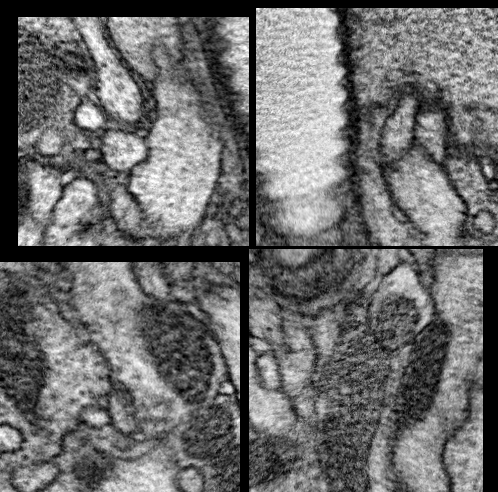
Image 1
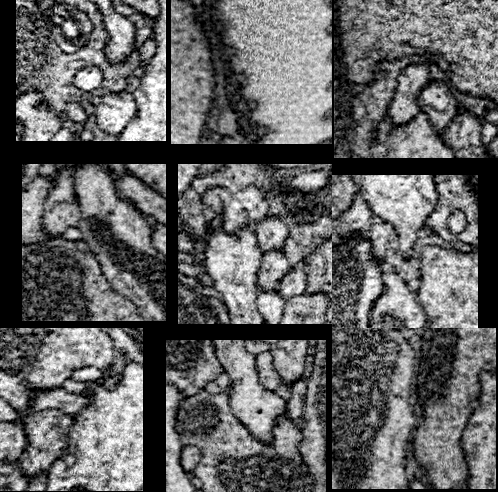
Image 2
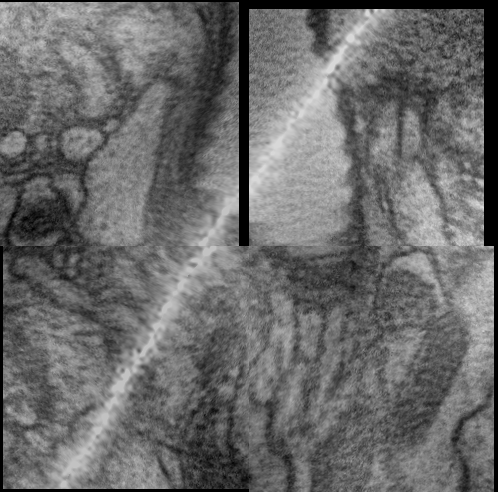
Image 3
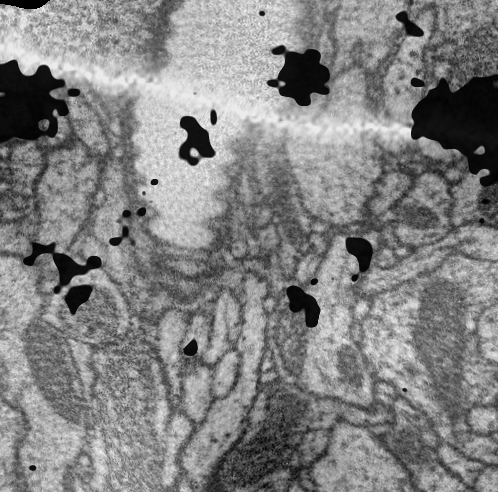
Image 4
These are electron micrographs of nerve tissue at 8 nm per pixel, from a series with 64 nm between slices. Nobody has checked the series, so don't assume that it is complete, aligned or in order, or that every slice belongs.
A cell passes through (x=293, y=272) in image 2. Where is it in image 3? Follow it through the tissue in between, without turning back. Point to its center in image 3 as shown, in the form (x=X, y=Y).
(x=310, y=330)

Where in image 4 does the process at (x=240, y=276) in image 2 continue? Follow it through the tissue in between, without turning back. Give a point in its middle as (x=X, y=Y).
(x=219, y=432)

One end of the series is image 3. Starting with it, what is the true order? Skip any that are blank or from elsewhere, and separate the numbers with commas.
3, 4, 1, 2

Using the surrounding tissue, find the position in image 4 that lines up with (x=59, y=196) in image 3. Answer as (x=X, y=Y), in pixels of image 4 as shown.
(x=408, y=192)

